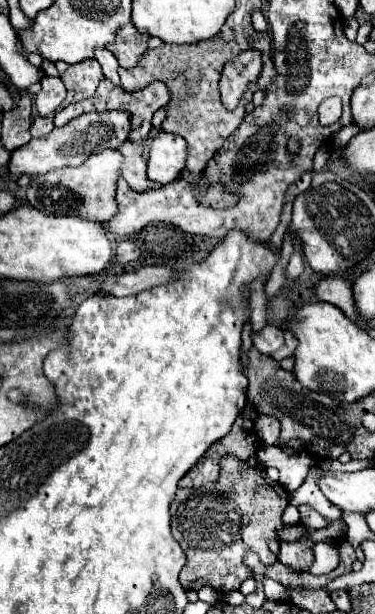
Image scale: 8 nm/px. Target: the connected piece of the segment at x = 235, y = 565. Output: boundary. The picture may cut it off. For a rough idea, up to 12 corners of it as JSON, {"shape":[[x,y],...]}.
{"shape":[[220,456],[220,476],[178,488],[172,536],[184,590],[238,590],[252,548],[276,562],[290,502],[264,466]]}

